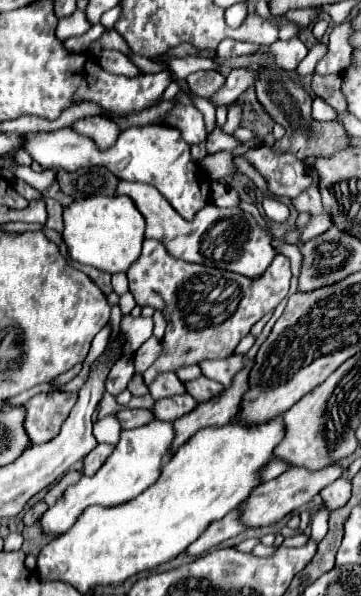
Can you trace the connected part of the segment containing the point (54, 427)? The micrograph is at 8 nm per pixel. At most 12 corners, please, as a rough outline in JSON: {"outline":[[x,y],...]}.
{"outline":[[41,392],[21,404],[31,444],[55,438],[75,392]]}

